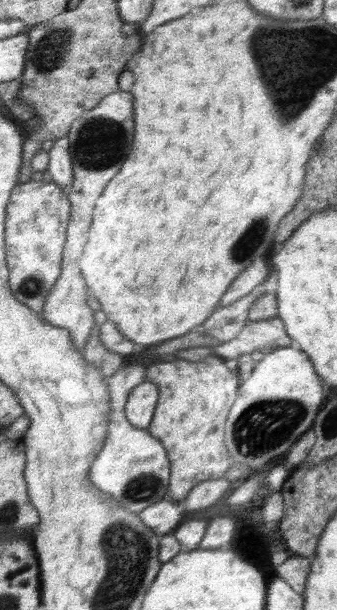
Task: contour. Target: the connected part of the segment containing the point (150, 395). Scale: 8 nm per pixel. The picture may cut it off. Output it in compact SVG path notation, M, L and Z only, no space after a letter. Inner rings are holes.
M148 379L141 382L129 395L124 412L129 425L148 429L157 406L159 391Z

